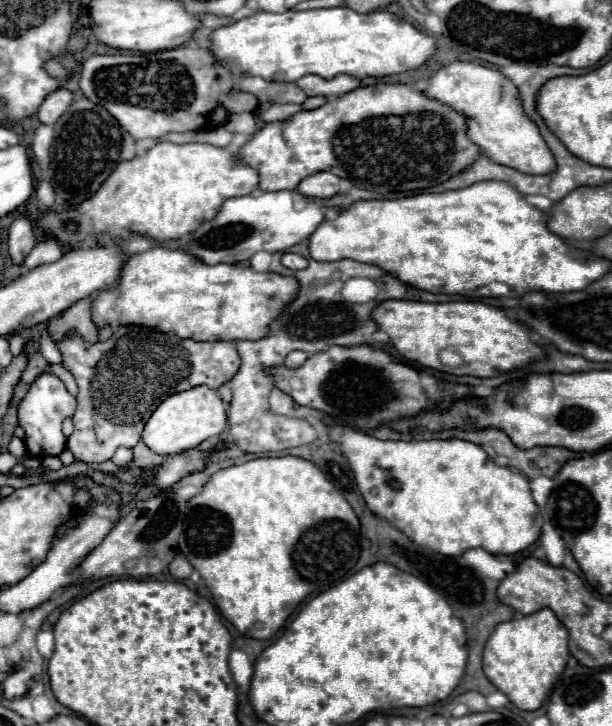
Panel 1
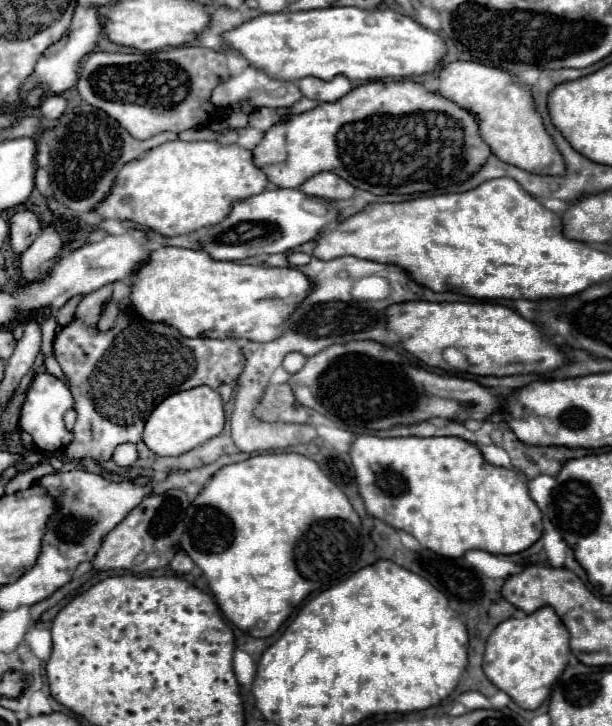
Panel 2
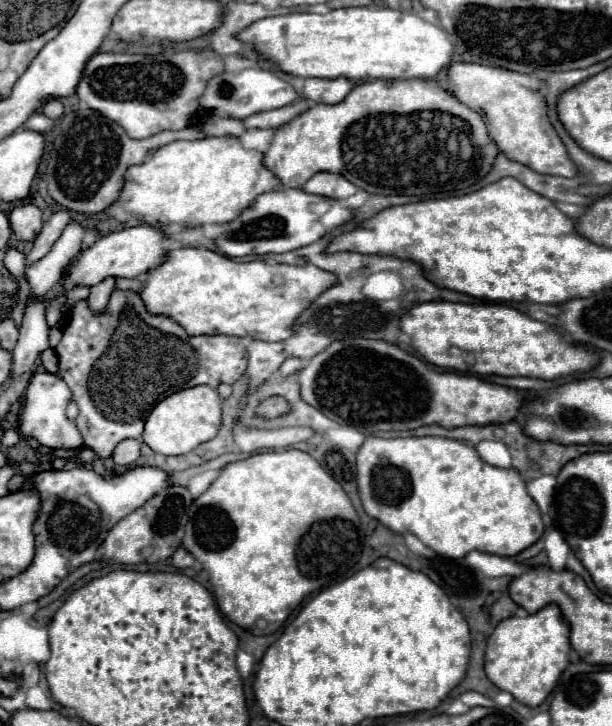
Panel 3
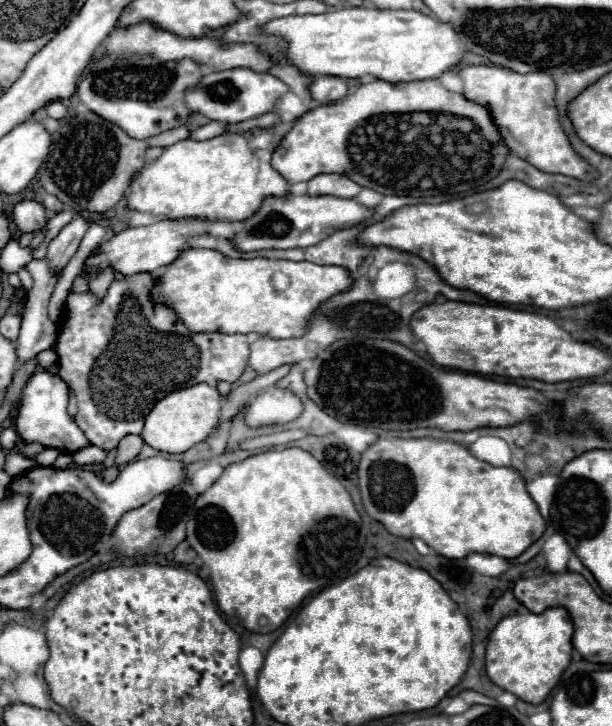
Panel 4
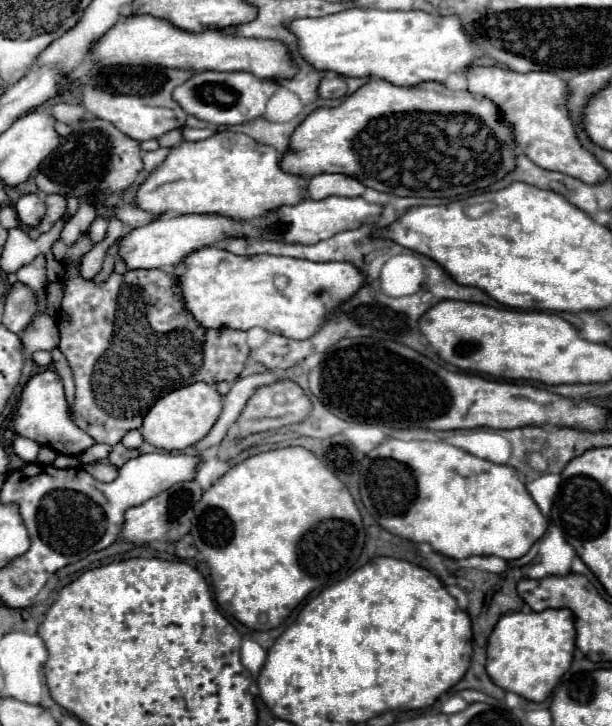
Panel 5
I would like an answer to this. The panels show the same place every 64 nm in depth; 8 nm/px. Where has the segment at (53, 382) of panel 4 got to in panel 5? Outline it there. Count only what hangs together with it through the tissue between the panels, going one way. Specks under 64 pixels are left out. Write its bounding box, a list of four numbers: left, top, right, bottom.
[14,370,94,456]

